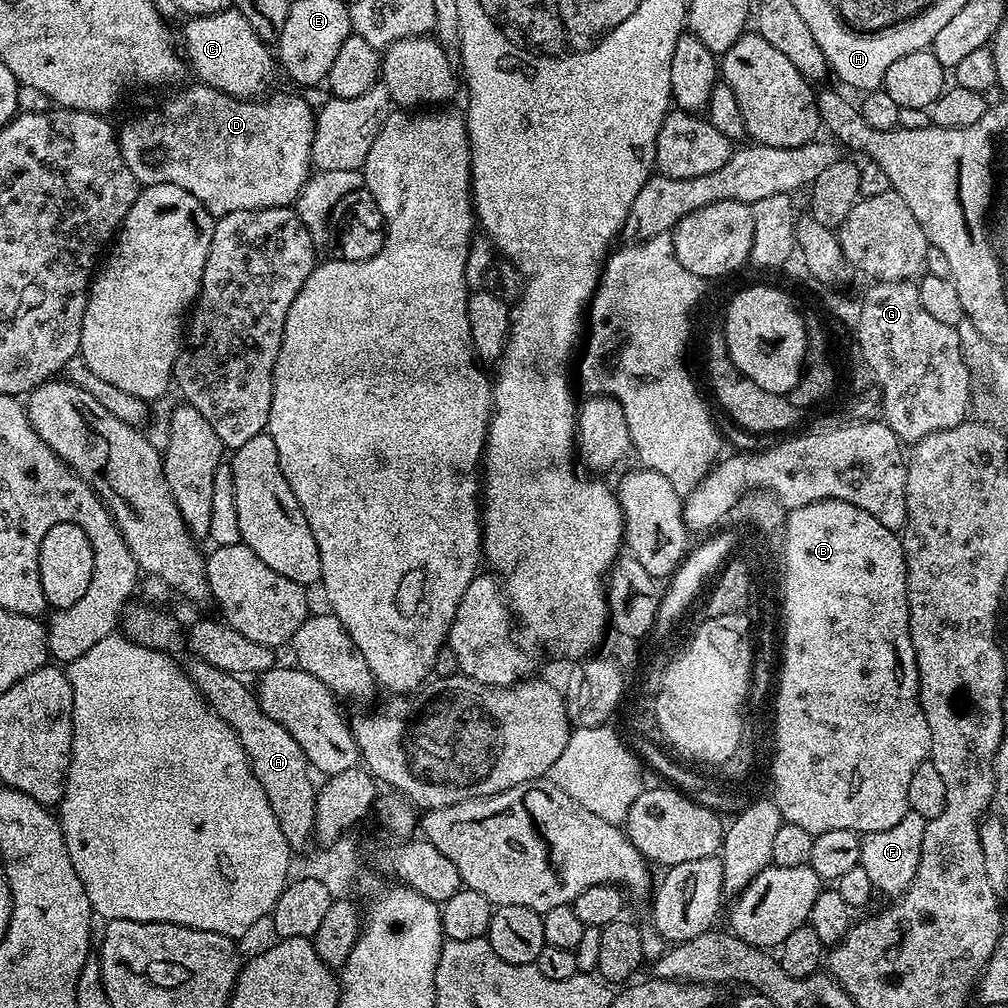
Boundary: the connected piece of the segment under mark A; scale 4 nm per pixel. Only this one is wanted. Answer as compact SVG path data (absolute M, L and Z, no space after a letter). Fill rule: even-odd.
M193 659L191 663L192 665L187 665L186 671L188 677L192 679L192 685L200 691L204 701L210 705L213 712L220 715L222 722L226 722L226 726L230 726L230 730L234 730L234 734L240 740L246 758L252 767L254 778L258 778L258 786L262 786L262 790L270 802L270 810L274 810L274 818L278 818L278 826L282 826L282 834L286 834L286 842L292 847L293 853L300 854L300 852L306 851L308 843L310 845L313 843L316 831L314 810L316 809L318 784L317 781L312 781L314 772L302 746L298 746L298 742L294 742L294 738L290 738L290 734L286 734L286 730L282 730L282 726L278 726L278 722L274 722L274 718L265 714L262 706L258 706L255 691L249 685L247 688L240 681L243 679L239 675L226 670L218 670L218 666L210 666L204 660Z

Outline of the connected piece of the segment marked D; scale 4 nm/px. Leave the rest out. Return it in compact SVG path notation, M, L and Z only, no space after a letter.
M192 82L189 88L177 87L175 90L177 92L172 92L164 101L161 102L157 108L148 108L145 112L140 112L137 116L132 116L124 125L119 125L118 128L118 139L120 142L120 153L122 158L126 162L126 166L130 166L130 174L134 174L134 178L142 186L147 186L150 184L169 184L170 186L182 186L182 190L188 191L190 194L194 194L194 198L198 198L198 202L202 202L202 206L206 206L206 210L214 218L219 218L225 216L226 214L234 214L235 212L241 212L242 210L258 210L259 208L287 208L291 205L297 198L298 194L302 190L302 186L308 180L310 175L310 169L312 168L312 143L314 142L314 130L316 129L316 112L314 108L311 108L306 101L300 96L272 96L269 95L267 98L241 98L239 96L228 96L225 92L219 92L218 89L212 88L208 84L201 84L199 82Z

